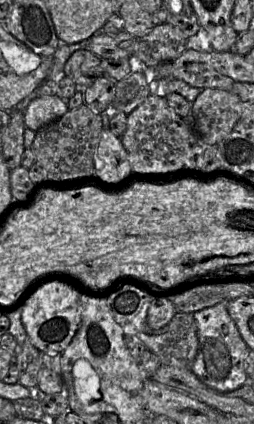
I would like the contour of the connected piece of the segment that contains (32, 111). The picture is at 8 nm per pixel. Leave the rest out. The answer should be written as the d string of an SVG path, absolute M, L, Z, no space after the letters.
M37 96L24 110L24 125L35 132L48 126L68 112L66 100L58 96Z

